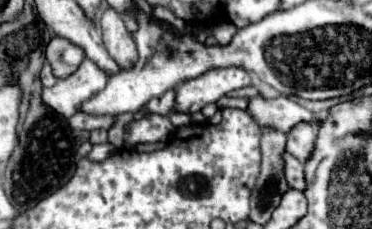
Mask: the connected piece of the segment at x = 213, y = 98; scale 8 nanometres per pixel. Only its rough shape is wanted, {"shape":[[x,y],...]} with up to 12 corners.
{"shape":[[242,67],[212,69],[176,87],[176,111],[198,113],[248,87]]}

